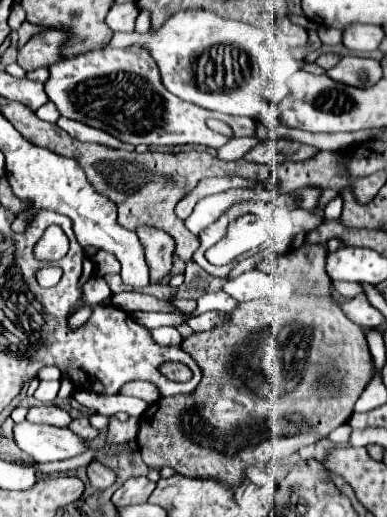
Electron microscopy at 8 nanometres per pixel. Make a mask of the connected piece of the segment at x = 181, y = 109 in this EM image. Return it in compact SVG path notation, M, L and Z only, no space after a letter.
M132 45L128 49L96 49L62 61L60 65L52 65L50 79L44 87L48 99L64 117L86 123L94 129L102 129L132 145L204 145L220 149L230 141L230 137L210 131L206 127L208 117L224 119L232 127L234 137L254 137L252 129L256 129L256 123L250 117L220 117L218 113L172 95L162 83L154 57L142 45Z

